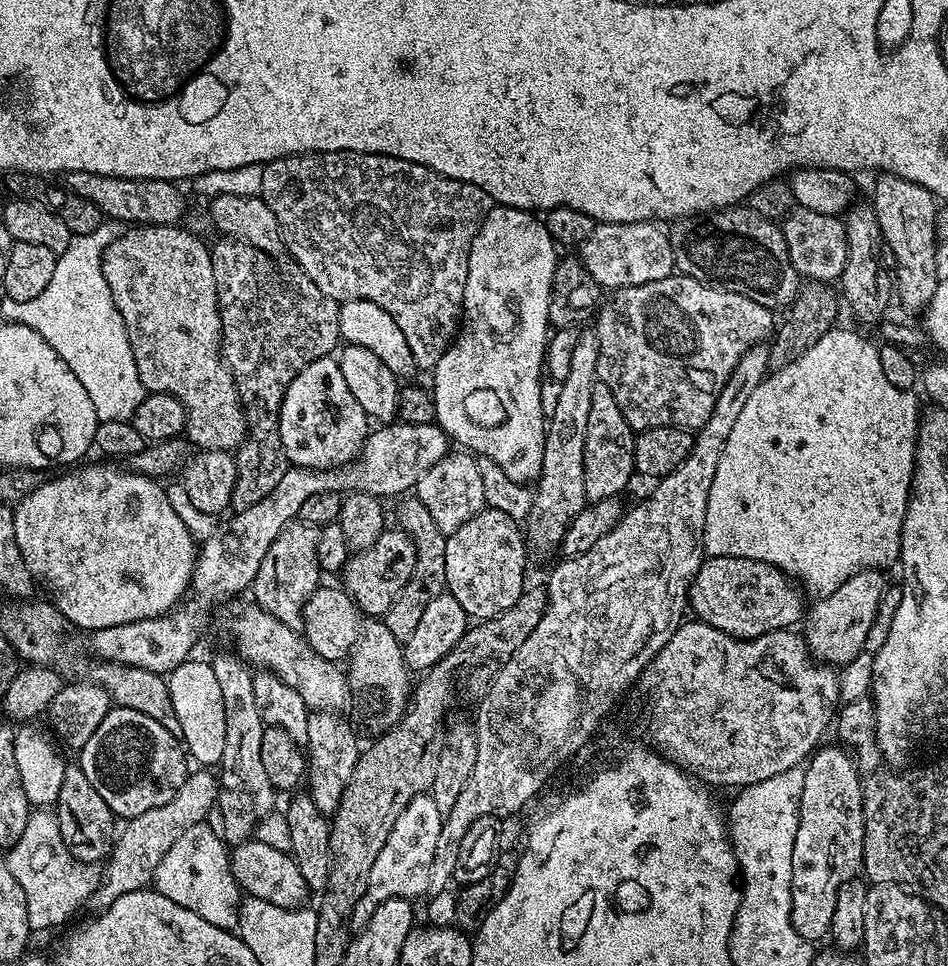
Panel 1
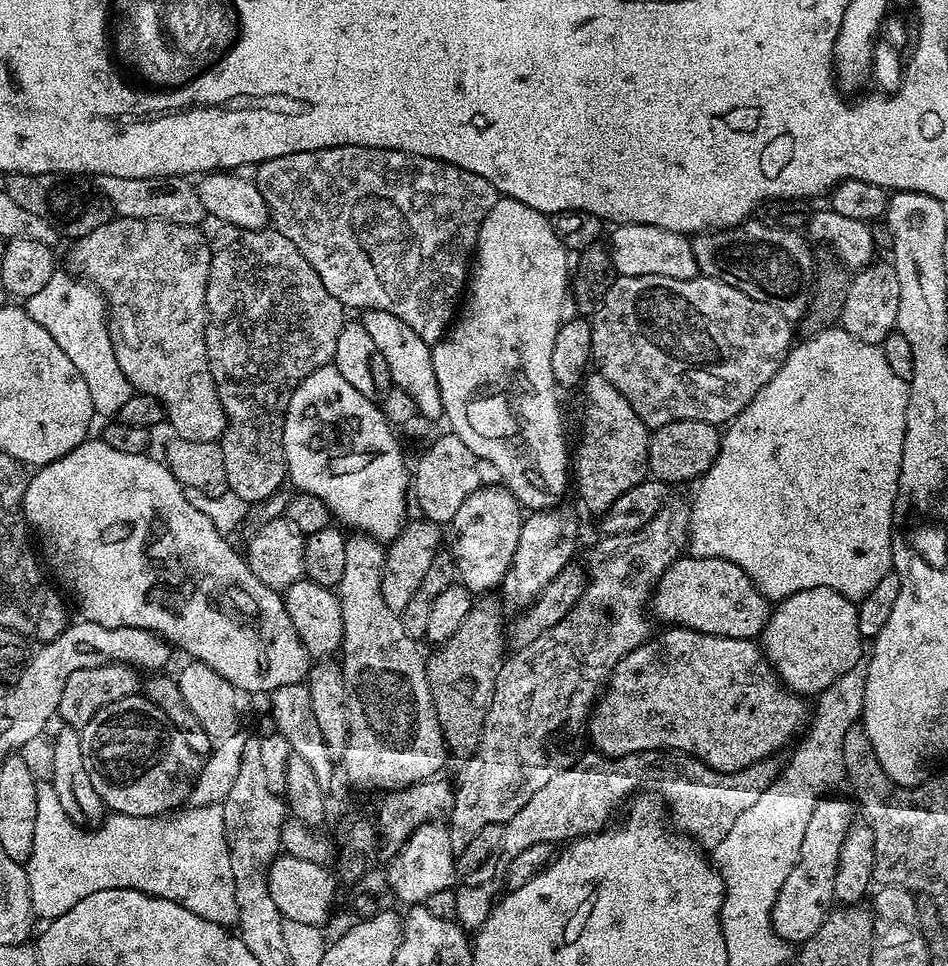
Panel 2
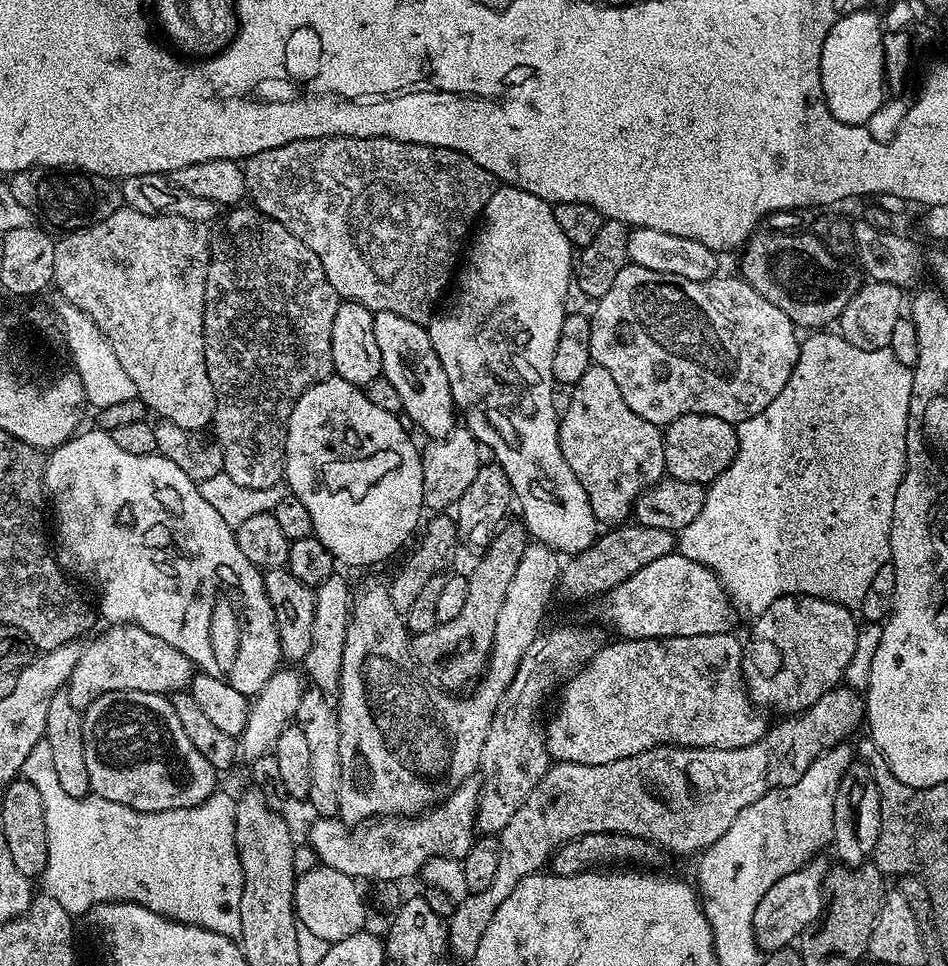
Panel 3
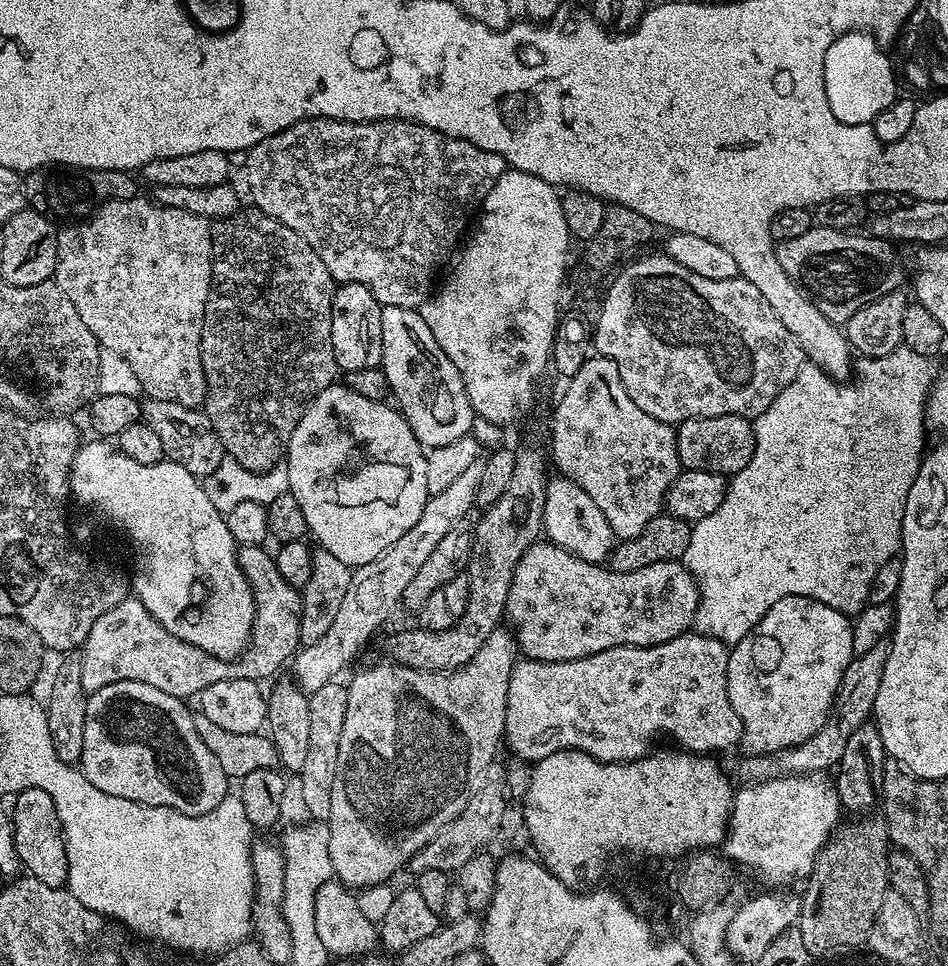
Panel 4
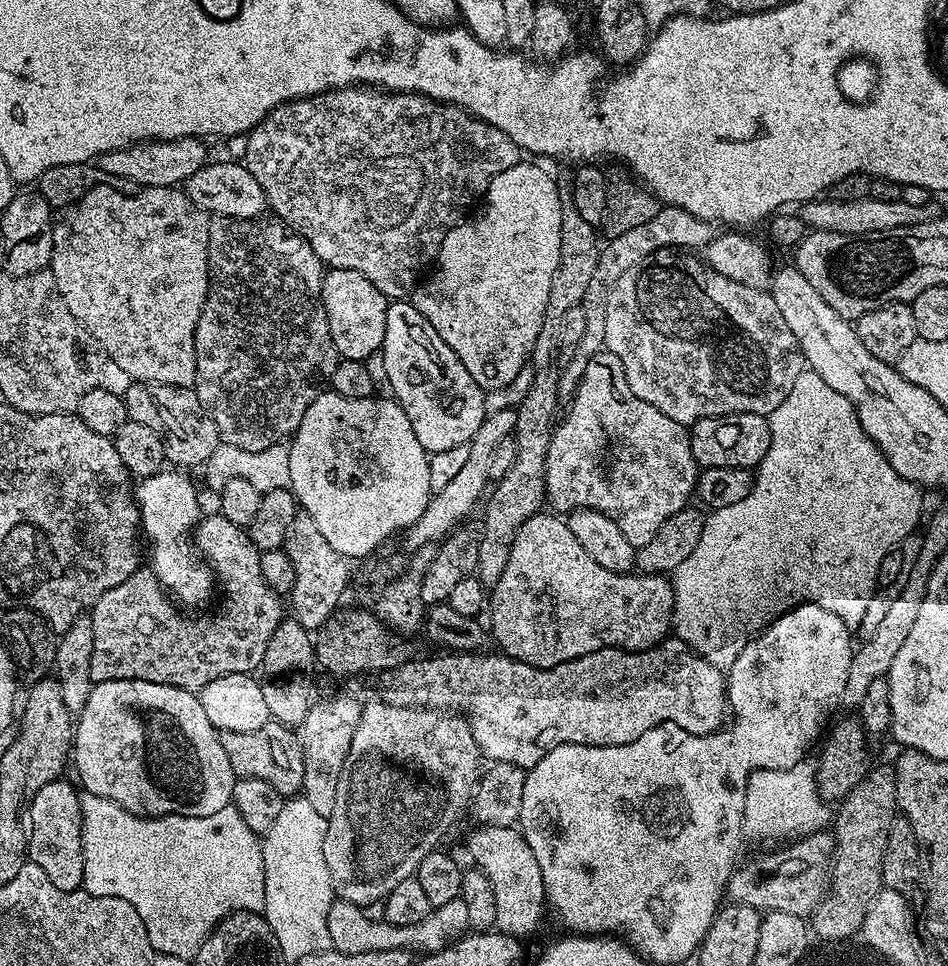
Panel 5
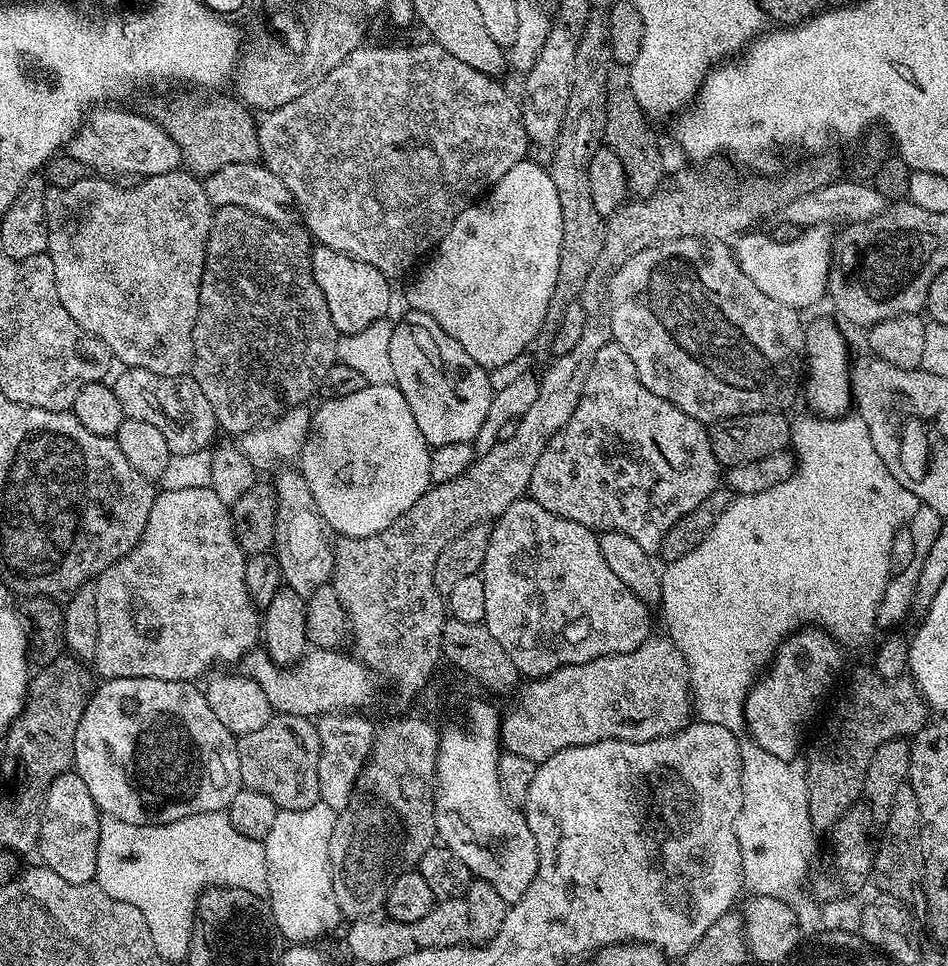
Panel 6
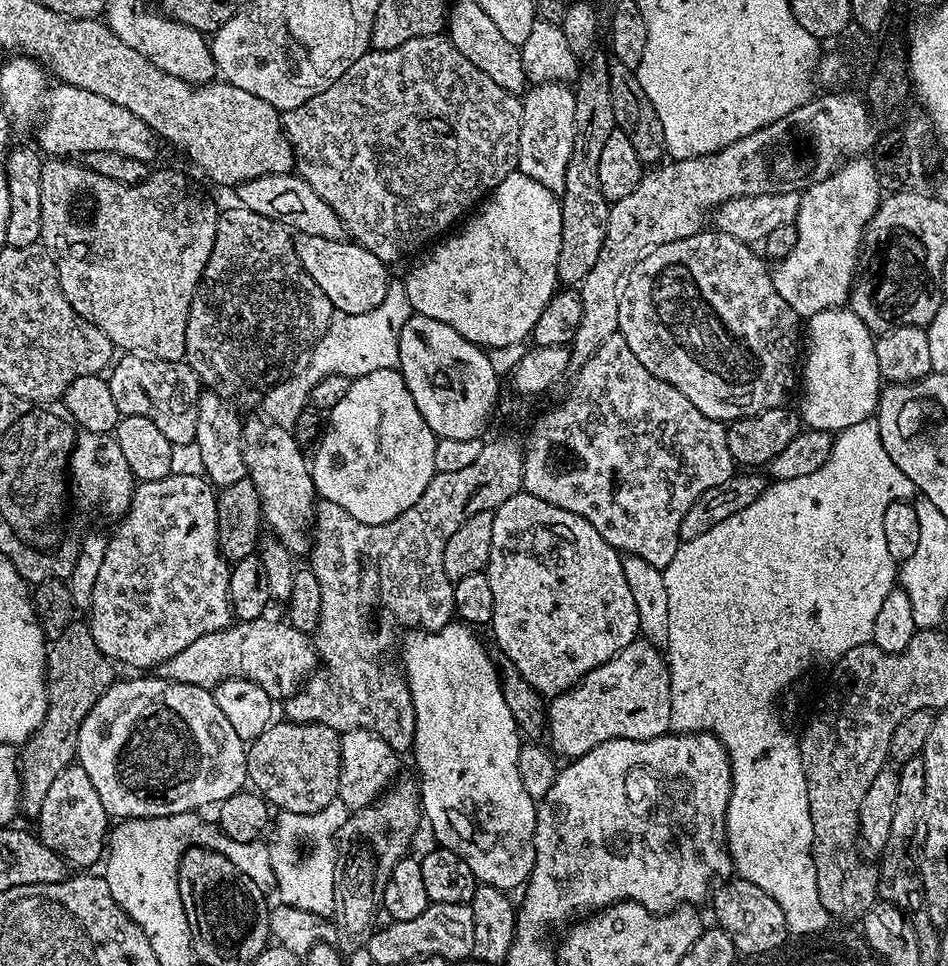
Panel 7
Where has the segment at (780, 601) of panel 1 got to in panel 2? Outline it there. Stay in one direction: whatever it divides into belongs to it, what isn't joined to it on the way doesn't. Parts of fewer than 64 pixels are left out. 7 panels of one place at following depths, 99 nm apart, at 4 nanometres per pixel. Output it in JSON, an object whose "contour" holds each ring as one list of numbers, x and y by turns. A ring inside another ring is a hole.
{"contour":[[685,554,660,575,650,597,650,612,664,626,692,628,696,632,739,640,756,640,768,621,770,604,742,566,734,566,734,562,713,556]]}

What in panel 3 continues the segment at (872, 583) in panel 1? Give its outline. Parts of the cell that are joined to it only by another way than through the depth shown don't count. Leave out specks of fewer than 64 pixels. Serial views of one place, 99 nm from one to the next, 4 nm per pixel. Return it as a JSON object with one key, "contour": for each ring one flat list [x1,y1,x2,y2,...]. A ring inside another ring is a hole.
{"contour":[[783,596,778,598,760,616,755,617,749,644,743,645,744,687,757,709,773,708,780,714,799,714,805,712,822,694,837,687,845,679,850,662,854,658,856,629,858,620,853,609,843,608,829,600,817,596]]}

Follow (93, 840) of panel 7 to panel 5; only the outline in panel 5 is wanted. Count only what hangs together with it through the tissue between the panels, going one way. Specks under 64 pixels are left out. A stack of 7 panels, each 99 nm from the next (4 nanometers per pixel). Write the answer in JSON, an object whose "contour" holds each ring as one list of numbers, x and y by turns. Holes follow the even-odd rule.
{"contour":[[61,778,42,786,26,809,28,860,42,866,46,878,50,878,58,890,75,892,84,883,81,793,75,787,72,789,66,781]]}

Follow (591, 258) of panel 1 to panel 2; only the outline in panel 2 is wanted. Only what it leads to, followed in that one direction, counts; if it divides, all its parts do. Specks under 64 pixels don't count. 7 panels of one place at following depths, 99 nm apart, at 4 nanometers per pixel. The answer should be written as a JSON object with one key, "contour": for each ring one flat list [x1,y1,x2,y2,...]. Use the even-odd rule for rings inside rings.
{"contour":[[622,224,611,229,612,241,607,241,608,256,616,276,665,276,693,280,700,275,694,258,691,239,685,233,662,230,645,224]]}

